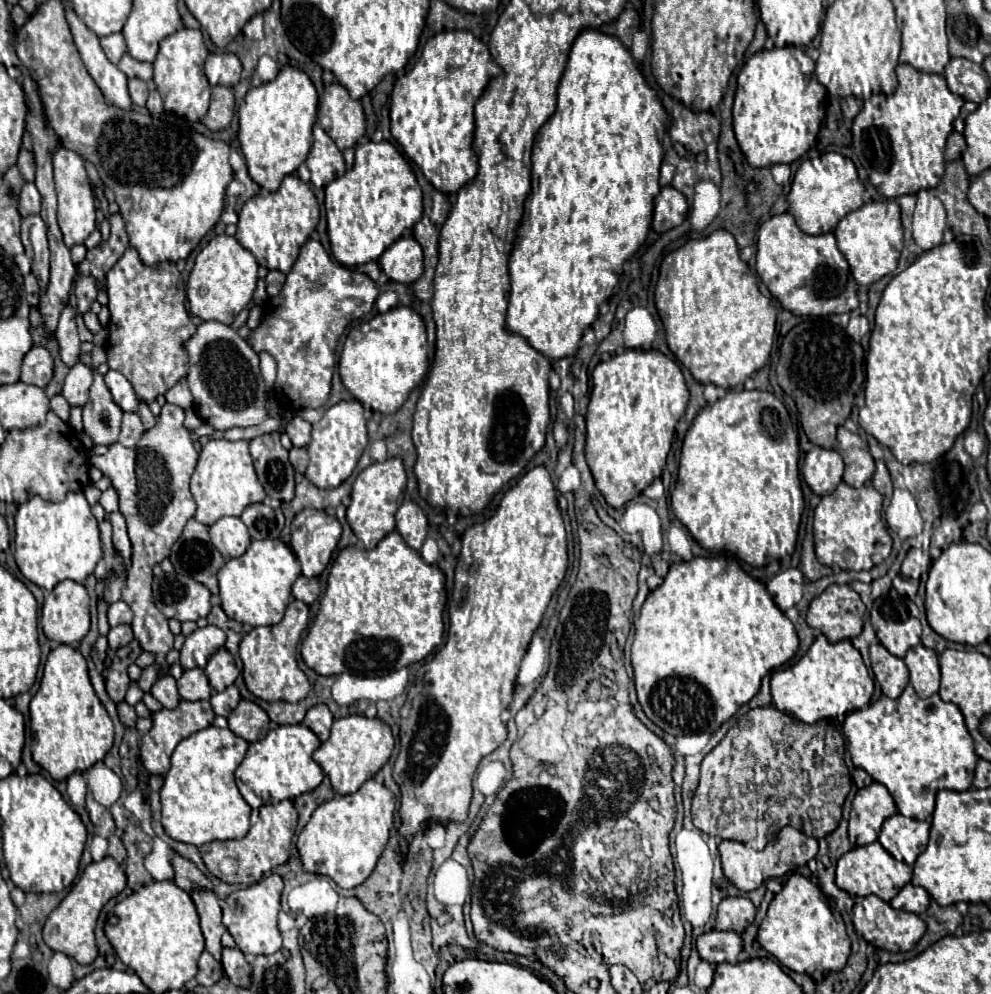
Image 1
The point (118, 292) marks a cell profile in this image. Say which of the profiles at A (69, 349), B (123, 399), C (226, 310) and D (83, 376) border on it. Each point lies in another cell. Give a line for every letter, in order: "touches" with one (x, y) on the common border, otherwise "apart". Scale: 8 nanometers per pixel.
A: apart
B: touches (129, 382)
C: touches (186, 300)
D: apart

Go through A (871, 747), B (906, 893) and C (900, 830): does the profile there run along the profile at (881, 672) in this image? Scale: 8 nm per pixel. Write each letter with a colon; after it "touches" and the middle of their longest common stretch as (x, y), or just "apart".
A: touches (898, 695)
B: apart
C: apart

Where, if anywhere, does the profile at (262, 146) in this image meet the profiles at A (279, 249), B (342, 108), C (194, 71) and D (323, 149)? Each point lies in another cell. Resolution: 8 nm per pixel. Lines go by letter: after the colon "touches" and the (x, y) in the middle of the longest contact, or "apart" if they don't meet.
A: touches (280, 183)
B: touches (317, 110)
C: apart
D: touches (311, 144)

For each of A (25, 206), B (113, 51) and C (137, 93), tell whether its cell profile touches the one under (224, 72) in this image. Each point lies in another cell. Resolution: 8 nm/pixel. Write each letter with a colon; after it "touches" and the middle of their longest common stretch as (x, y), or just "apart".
A: apart
B: apart
C: apart

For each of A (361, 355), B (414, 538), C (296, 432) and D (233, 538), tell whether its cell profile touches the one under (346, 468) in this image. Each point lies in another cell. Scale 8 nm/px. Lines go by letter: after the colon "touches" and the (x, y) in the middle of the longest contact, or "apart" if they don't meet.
A: touches (359, 401)
B: apart
C: touches (310, 435)
D: apart

